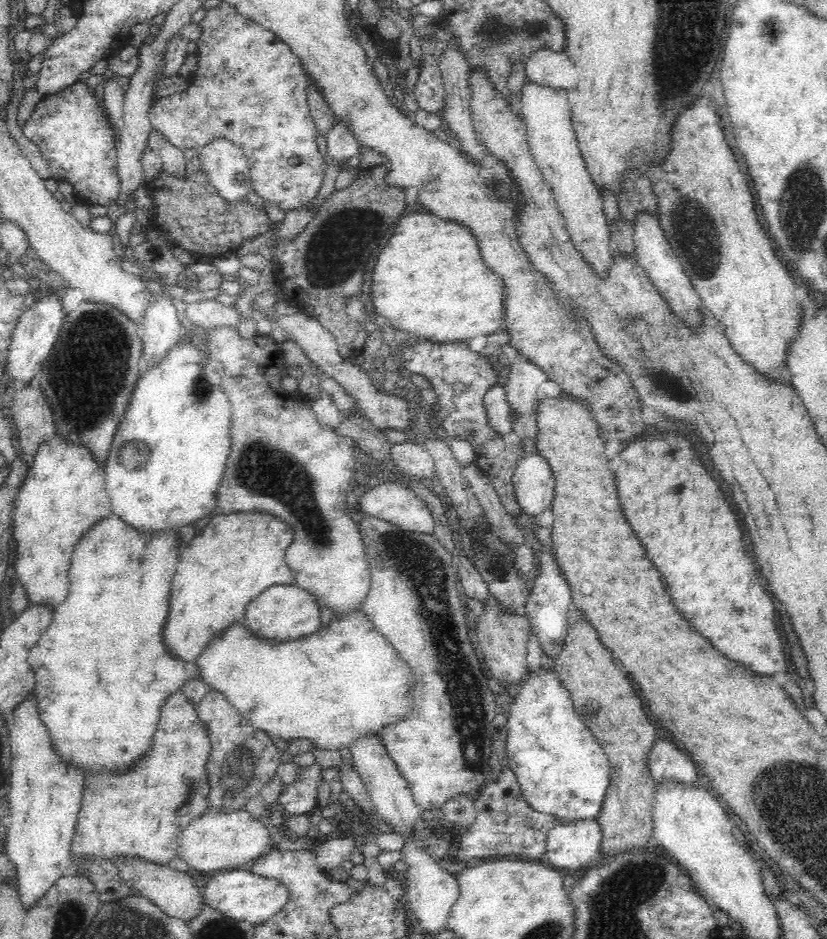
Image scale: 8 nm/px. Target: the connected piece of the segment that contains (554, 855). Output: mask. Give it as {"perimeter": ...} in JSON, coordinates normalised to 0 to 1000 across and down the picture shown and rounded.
{"perimeter":[[[721,872],[676,875],[663,885],[663,920],[683,930],[712,923],[726,915],[728,881]]]}

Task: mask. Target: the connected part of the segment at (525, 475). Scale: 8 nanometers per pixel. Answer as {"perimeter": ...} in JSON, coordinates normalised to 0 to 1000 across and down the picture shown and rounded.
{"perimeter":[[[653,481],[638,482],[626,492],[620,506],[622,523],[636,548],[649,552],[666,542],[670,512],[667,498]]]}

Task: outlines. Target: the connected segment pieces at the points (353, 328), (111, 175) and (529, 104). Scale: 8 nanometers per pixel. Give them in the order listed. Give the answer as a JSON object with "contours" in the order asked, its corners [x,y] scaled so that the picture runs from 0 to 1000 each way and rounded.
{"contours":[[[[455,177],[452,196],[447,196],[447,192],[440,192],[433,194],[430,202],[426,202],[428,198],[421,198],[401,203],[378,234],[356,256],[336,258],[331,262],[340,292],[339,309],[347,314],[351,323],[360,327],[377,326],[378,339],[405,358],[411,378],[418,381],[428,382],[445,360],[439,344],[421,337],[418,324],[426,315],[433,315],[438,311],[438,296],[443,292],[450,268],[457,264],[467,247],[490,227],[490,200],[467,192],[470,185],[469,179]]],[[[104,86],[91,87],[82,94],[52,102],[28,133],[27,140],[34,149],[47,157],[51,166],[58,171],[60,188],[69,193],[85,195],[92,200],[97,208],[97,217],[131,219],[143,214],[146,194],[141,184],[140,144],[120,105],[120,99],[111,98]]],[[[638,85],[634,86],[632,91],[629,96],[628,113],[629,122],[636,133],[635,144],[640,161],[670,208],[690,256],[707,276],[728,293],[739,276],[739,248],[735,244],[738,236],[729,225],[728,208],[699,155],[687,109],[688,98],[680,94],[659,93]]]]}

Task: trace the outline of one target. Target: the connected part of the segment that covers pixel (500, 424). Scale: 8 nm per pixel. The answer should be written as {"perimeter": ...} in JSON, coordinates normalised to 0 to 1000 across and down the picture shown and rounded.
{"perimeter":[[[597,410],[585,422],[585,430],[590,436],[591,450],[605,463],[617,465],[620,462],[622,437],[612,425],[609,411]]]}

